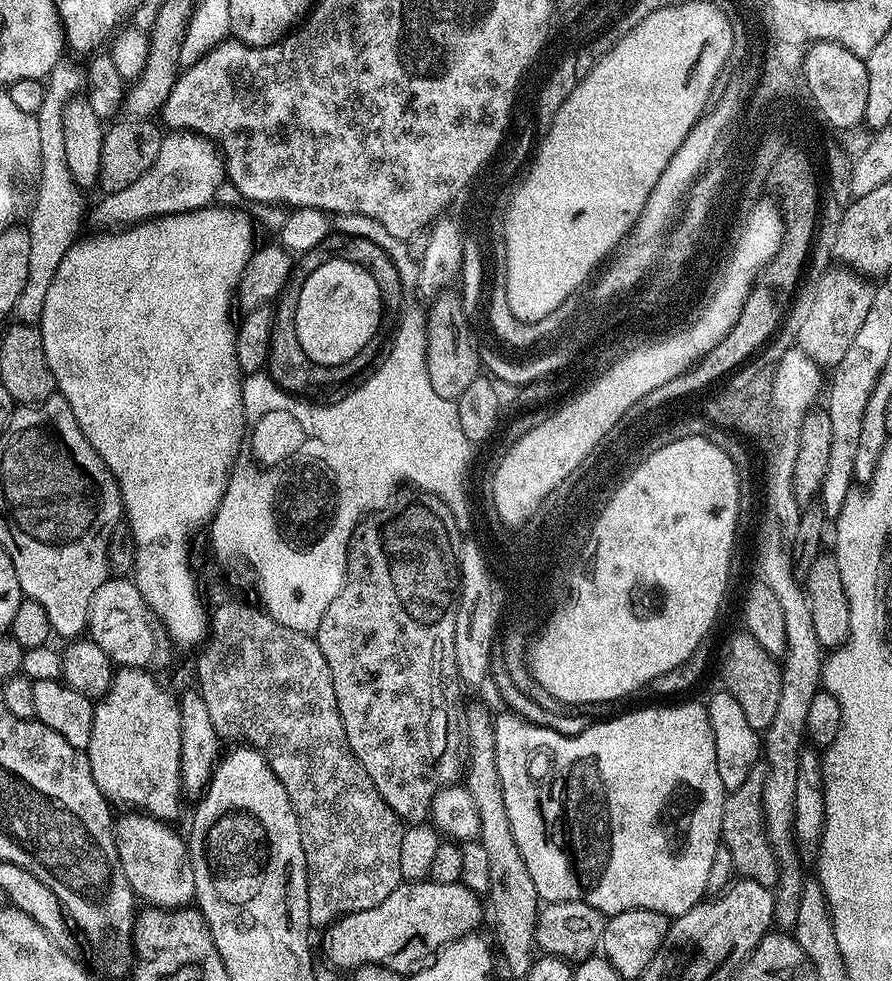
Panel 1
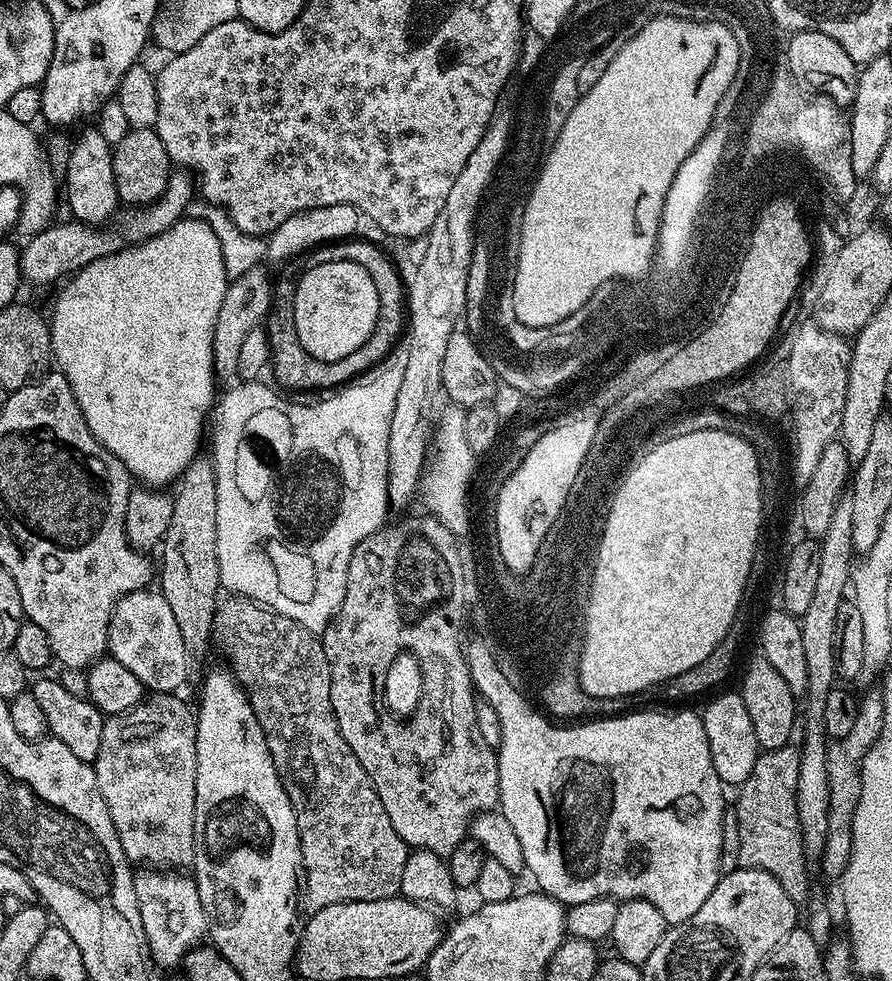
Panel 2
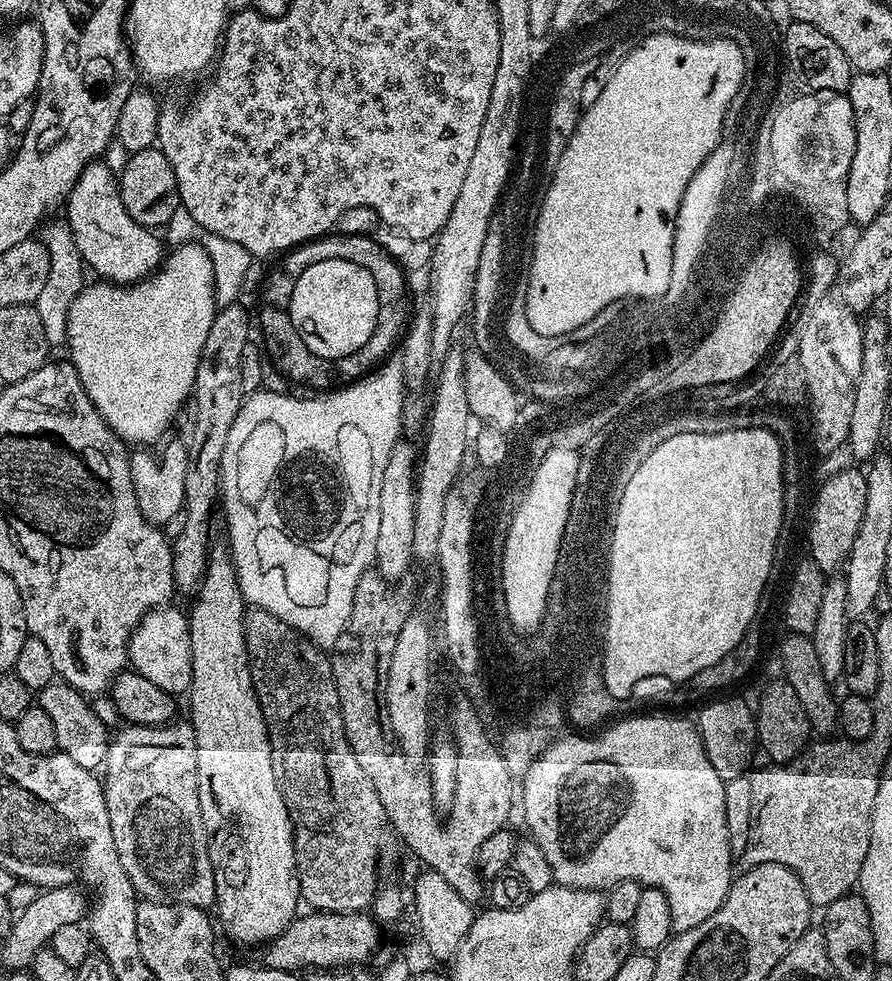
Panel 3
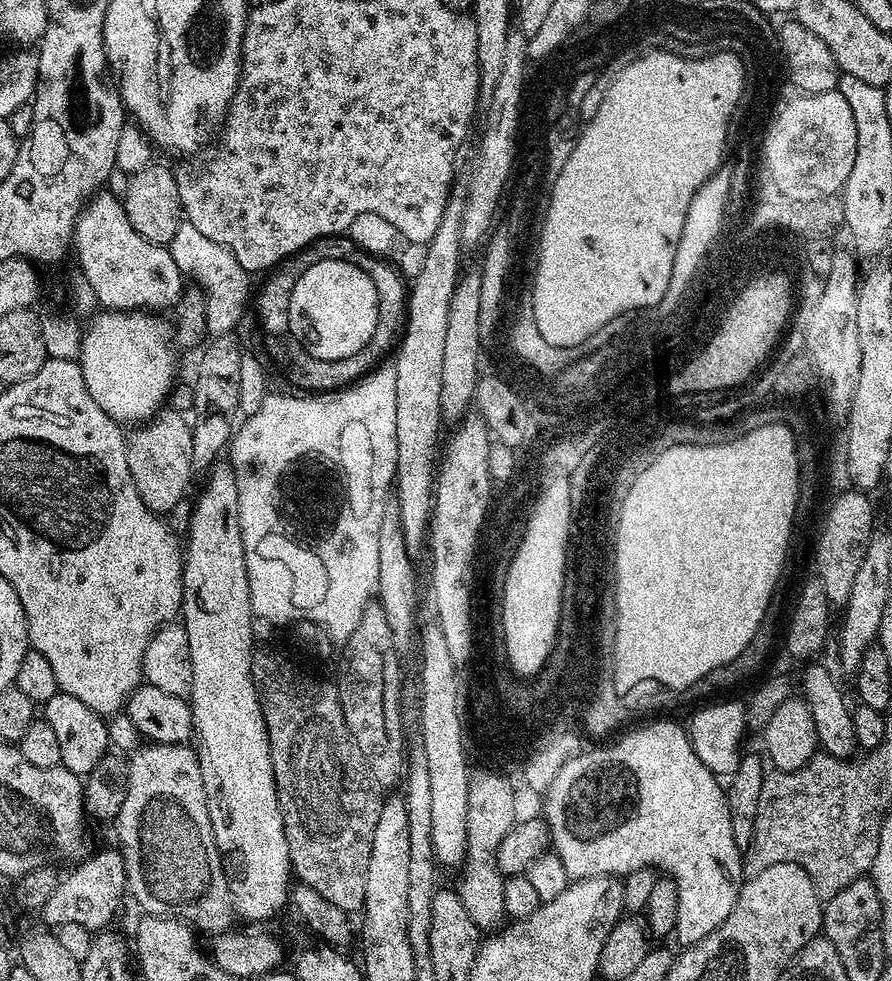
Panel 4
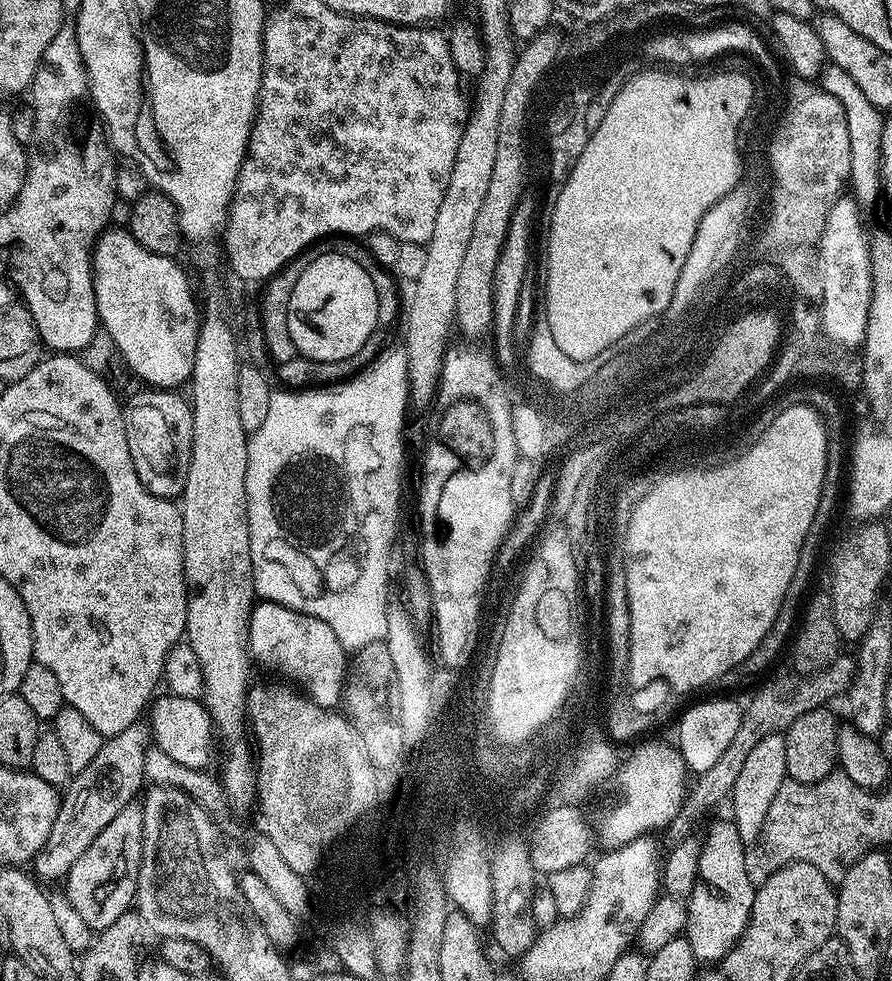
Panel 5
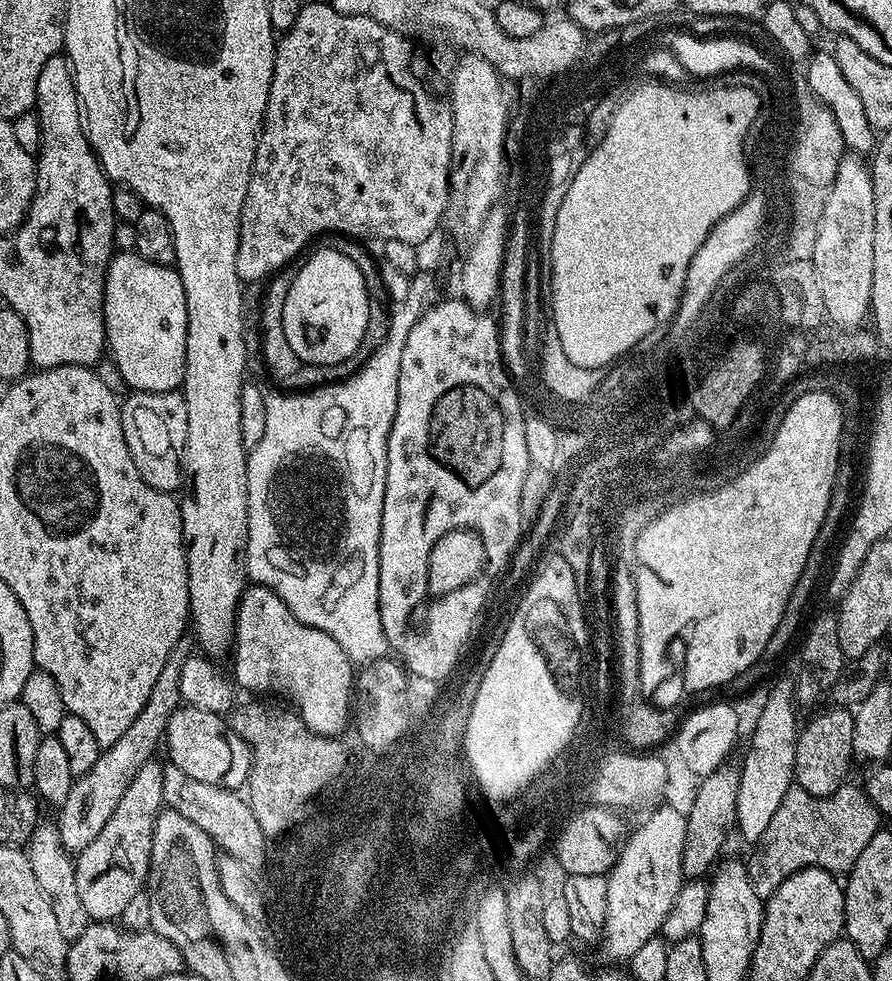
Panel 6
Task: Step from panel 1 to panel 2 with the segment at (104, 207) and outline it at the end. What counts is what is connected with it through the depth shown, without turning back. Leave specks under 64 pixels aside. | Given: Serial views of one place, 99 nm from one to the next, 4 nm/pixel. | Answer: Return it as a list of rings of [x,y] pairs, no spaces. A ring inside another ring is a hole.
[[[176,170],[169,175],[168,185],[151,204],[125,207],[117,211],[111,221],[103,226],[81,224],[79,220],[71,218],[65,219],[65,224],[53,223],[43,228],[37,236],[27,237],[25,244],[28,245],[19,249],[19,274],[27,283],[29,280],[32,284],[52,284],[60,279],[63,281],[98,258],[108,256],[111,252],[120,252],[129,244],[139,244],[142,240],[162,234],[184,216],[184,210],[193,198],[193,177],[187,171]]]

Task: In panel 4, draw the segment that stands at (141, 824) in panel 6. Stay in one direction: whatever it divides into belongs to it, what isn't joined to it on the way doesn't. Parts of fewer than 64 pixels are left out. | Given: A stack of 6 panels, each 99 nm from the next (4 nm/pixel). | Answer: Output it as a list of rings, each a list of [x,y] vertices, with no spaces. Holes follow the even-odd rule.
[[[111,846],[112,848],[104,848],[101,852],[93,854],[89,860],[81,859],[76,869],[64,876],[57,882],[54,892],[50,894],[50,898],[46,899],[42,909],[44,915],[45,925],[59,926],[66,922],[78,922],[78,926],[86,926],[89,930],[104,930],[109,927],[108,924],[116,916],[116,911],[120,908],[120,903],[123,902],[124,896],[126,900],[126,889],[128,886],[128,879],[126,878],[126,866],[124,859],[120,853],[119,847]]]

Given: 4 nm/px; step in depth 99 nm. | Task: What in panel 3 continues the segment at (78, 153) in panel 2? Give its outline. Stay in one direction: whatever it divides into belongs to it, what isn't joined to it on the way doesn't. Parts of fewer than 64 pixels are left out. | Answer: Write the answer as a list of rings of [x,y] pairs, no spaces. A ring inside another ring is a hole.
[[[103,162],[90,163],[78,174],[78,182],[74,182],[66,201],[67,208],[66,219],[80,256],[91,271],[93,268],[100,275],[97,277],[101,281],[137,284],[160,267],[166,255],[161,237],[130,218],[126,206],[122,206],[118,176]]]

